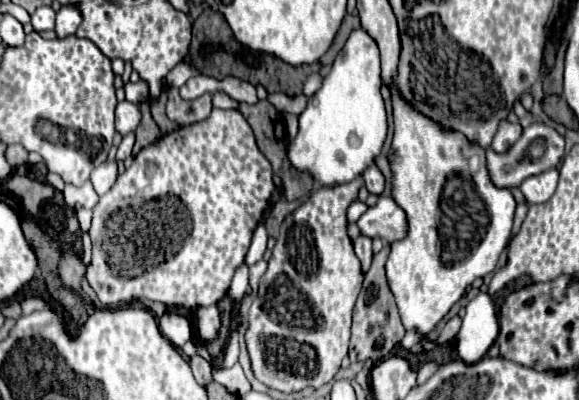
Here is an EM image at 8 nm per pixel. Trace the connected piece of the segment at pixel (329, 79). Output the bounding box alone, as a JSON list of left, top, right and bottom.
[288,28,386,186]

